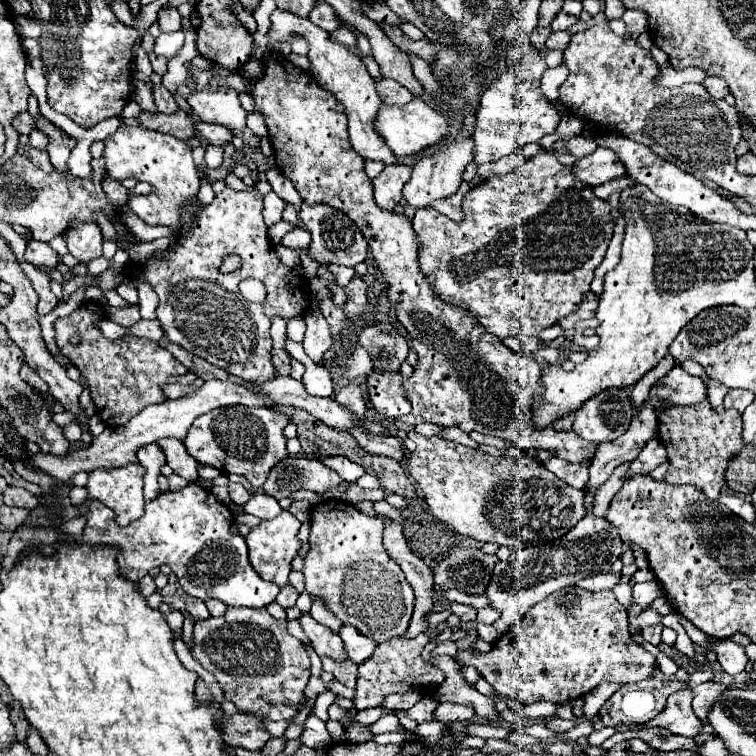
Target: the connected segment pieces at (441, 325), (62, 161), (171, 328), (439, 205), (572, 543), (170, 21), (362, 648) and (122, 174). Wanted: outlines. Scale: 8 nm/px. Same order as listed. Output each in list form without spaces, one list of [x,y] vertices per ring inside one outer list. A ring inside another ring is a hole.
[[[270,54],[264,58],[264,78],[250,82],[250,94],[256,100],[256,110],[264,114],[268,136],[274,146],[276,166],[280,168],[280,172],[292,180],[304,204],[328,204],[348,214],[350,220],[362,230],[364,238],[370,244],[370,252],[384,274],[390,304],[396,310],[398,322],[410,334],[412,348],[418,354],[418,362],[414,366],[412,376],[402,380],[406,398],[412,404],[412,412],[408,416],[402,416],[400,422],[410,426],[422,422],[432,422],[438,426],[458,426],[462,432],[476,430],[486,436],[512,440],[522,450],[546,450],[552,456],[564,458],[568,462],[582,462],[584,458],[592,458],[596,446],[578,438],[576,432],[556,432],[552,428],[540,432],[534,428],[532,400],[534,394],[540,392],[540,364],[534,358],[518,356],[514,350],[506,348],[496,336],[490,336],[486,330],[482,330],[482,326],[474,322],[474,318],[470,318],[470,314],[466,314],[462,308],[444,304],[440,298],[434,296],[432,286],[426,282],[424,274],[418,268],[418,244],[412,222],[404,214],[378,208],[378,204],[374,202],[372,182],[364,172],[364,160],[354,152],[354,148],[348,142],[346,114],[342,104],[334,98],[334,94],[326,92],[320,86],[314,86],[308,72],[292,66],[290,62],[286,62],[284,56],[278,54]]]
[[[40,112],[36,116],[32,116],[36,128],[40,128],[48,138],[48,154],[50,154],[50,162],[54,164],[56,170],[60,172],[66,172],[66,160],[72,152],[72,148],[76,146],[76,138],[68,136],[62,128],[58,128],[56,124],[52,124],[48,118],[44,118]]]
[[[226,188],[216,194],[210,206],[198,206],[194,226],[180,244],[170,246],[162,260],[140,266],[138,274],[160,296],[156,316],[168,340],[252,384],[264,384],[276,376],[270,362],[272,318],[280,316],[290,320],[306,314],[306,280],[292,276],[292,270],[276,256],[268,240],[268,226],[262,220],[262,194],[256,188],[244,192]],[[226,254],[238,254],[242,266],[230,274],[220,274],[220,264]],[[244,278],[264,282],[266,302],[254,304],[242,298],[238,284]],[[196,280],[208,282],[208,290],[190,290],[188,282]]]
[[[462,182],[460,188],[458,188],[458,192],[456,192],[454,196],[444,198],[444,200],[436,200],[436,202],[432,204],[432,208],[438,210],[438,212],[442,212],[444,216],[448,216],[450,220],[458,222],[458,220],[462,220],[462,216],[464,216],[464,212],[462,212],[462,198],[464,198],[464,194],[466,194],[468,190],[470,190],[468,182]]]
[[[586,514],[584,520],[580,520],[564,538],[560,538],[556,542],[538,544],[538,546],[526,546],[524,550],[514,552],[506,562],[498,562],[498,566],[492,572],[492,582],[486,588],[486,596],[488,596],[490,604],[492,604],[492,608],[496,608],[502,614],[500,620],[494,624],[496,630],[500,634],[508,632],[518,620],[522,620],[522,614],[526,614],[528,608],[532,608],[534,604],[544,600],[548,594],[552,594],[552,592],[556,592],[556,590],[560,590],[564,586],[574,586],[582,578],[610,572],[612,562],[616,562],[624,554],[622,546],[624,546],[624,542],[620,540],[618,530],[614,526],[610,526],[608,520],[596,518],[594,514]]]
[[[164,6],[160,12],[158,12],[158,22],[160,22],[160,30],[162,32],[176,32],[180,30],[180,14],[176,10],[176,6]]]
[[[344,626],[340,630],[340,638],[342,638],[344,648],[354,664],[362,664],[362,660],[368,660],[372,656],[374,648],[378,646],[374,640],[358,634],[352,626]]]
[[[122,124],[110,138],[106,140],[114,140],[108,150],[104,152],[104,160],[106,160],[106,168],[108,168],[108,176],[114,178],[114,180],[126,180],[126,178],[136,178],[136,180],[144,180],[148,184],[152,184],[156,188],[154,194],[148,194],[148,196],[132,196],[128,200],[128,208],[138,216],[142,218],[146,224],[164,224],[164,226],[172,226],[176,230],[180,230],[180,212],[182,212],[182,204],[192,198],[196,192],[198,192],[198,172],[194,168],[194,160],[192,160],[192,150],[190,146],[184,142],[184,140],[178,140],[174,136],[168,136],[168,134],[160,134],[160,132],[154,132],[154,130],[148,130],[148,128],[134,128],[134,126],[126,126]]]

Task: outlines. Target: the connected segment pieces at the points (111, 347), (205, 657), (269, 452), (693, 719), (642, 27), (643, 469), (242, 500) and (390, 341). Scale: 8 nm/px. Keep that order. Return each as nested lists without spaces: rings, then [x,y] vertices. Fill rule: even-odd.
[[[86,302],[68,318],[58,318],[54,322],[56,346],[66,358],[70,358],[70,362],[90,382],[90,394],[96,404],[96,412],[100,420],[106,426],[116,428],[116,426],[124,426],[132,416],[136,416],[142,408],[146,408],[146,404],[158,404],[166,400],[160,384],[166,384],[170,376],[180,376],[186,374],[188,370],[168,350],[160,348],[152,340],[124,336],[116,342],[110,342],[94,326],[94,322],[100,318],[104,318],[104,312],[94,302]],[[74,334],[80,334],[82,338],[80,346],[70,344],[70,338]]]
[[[228,608],[220,618],[200,620],[194,626],[194,648],[192,656],[216,676],[226,700],[234,702],[242,712],[262,716],[268,720],[290,720],[296,714],[296,704],[300,702],[304,688],[310,678],[310,658],[302,642],[288,634],[286,620],[272,618],[266,608]]]
[[[246,406],[218,408],[214,412],[208,412],[206,416],[198,416],[182,442],[188,450],[188,454],[202,466],[218,468],[224,474],[242,474],[254,488],[260,488],[266,482],[270,468],[274,468],[274,464],[278,464],[280,460],[284,460],[288,456],[286,438],[284,438],[286,424],[288,424],[288,418],[282,412],[276,412],[272,408],[246,408]]]
[[[682,688],[672,694],[666,702],[666,708],[648,724],[618,724],[618,732],[636,730],[636,728],[666,728],[672,734],[694,738],[702,730],[702,722],[692,710],[692,690]]]
[[[626,10],[624,12],[624,18],[626,22],[626,30],[632,34],[632,36],[640,36],[644,32],[648,32],[648,24],[646,24],[646,14],[644,12],[638,12],[638,10]]]
[[[652,438],[646,448],[640,452],[640,456],[630,464],[624,480],[628,478],[634,478],[634,474],[638,476],[650,476],[654,468],[658,468],[660,464],[668,462],[668,454],[666,454],[666,448],[662,446],[662,442],[658,438]]]
[[[228,484],[228,490],[230,490],[230,500],[234,504],[246,504],[250,500],[250,494],[246,492],[246,488],[242,484]]]
[[[366,326],[358,336],[358,344],[368,348],[374,360],[374,370],[380,372],[398,372],[410,352],[408,342],[400,332],[386,334],[376,326]]]

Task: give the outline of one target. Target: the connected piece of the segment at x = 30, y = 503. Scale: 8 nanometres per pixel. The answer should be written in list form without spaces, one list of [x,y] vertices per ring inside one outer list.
[[[8,486],[4,492],[4,504],[6,506],[16,506],[16,508],[26,508],[26,510],[34,510],[38,506],[38,498],[32,496],[28,490],[24,488],[14,488]]]

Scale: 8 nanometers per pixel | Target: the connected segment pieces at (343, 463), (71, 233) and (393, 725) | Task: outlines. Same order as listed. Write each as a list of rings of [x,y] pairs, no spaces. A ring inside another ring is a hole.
[[[326,456],[322,460],[322,464],[332,468],[334,472],[338,472],[338,476],[342,476],[342,480],[346,480],[346,482],[356,482],[364,474],[364,468],[360,464],[354,464],[352,460],[346,460],[342,456]]]
[[[76,224],[68,230],[64,240],[70,248],[70,254],[82,264],[102,256],[102,234],[96,224]]]
[[[388,712],[388,714],[384,714],[378,722],[374,722],[370,728],[372,728],[374,734],[382,734],[382,732],[392,732],[392,730],[396,730],[398,726],[400,726],[398,718]]]

